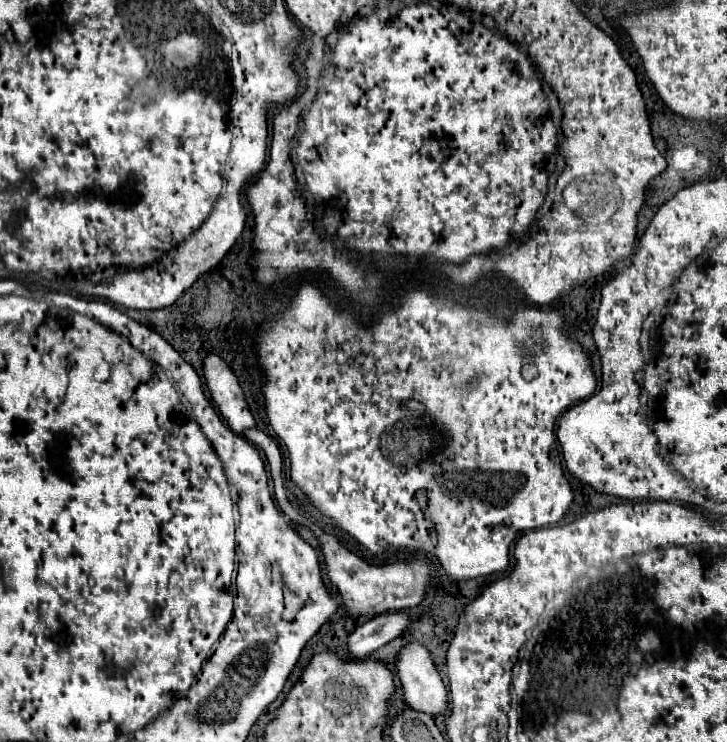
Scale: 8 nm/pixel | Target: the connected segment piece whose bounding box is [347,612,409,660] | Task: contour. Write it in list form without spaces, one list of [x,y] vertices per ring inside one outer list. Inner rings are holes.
[[[387,612],[367,620],[365,624],[357,626],[349,634],[349,640],[347,640],[349,658],[353,660],[367,658],[371,652],[381,648],[383,644],[401,636],[407,626],[409,626],[409,616],[401,612]]]

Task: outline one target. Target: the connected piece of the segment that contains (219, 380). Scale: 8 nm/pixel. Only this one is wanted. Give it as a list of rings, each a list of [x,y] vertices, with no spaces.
[[[209,354],[203,360],[203,372],[209,394],[231,430],[241,434],[245,428],[255,428],[255,420],[247,408],[243,390],[231,368],[217,354]]]

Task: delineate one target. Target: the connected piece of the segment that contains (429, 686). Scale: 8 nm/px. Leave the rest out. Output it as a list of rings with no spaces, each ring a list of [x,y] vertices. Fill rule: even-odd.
[[[409,642],[405,644],[399,654],[397,654],[397,660],[395,660],[395,668],[397,668],[397,676],[401,680],[401,688],[403,688],[403,696],[405,696],[405,702],[419,710],[419,712],[425,712],[425,714],[445,714],[447,708],[449,708],[449,702],[447,702],[447,690],[445,690],[445,684],[433,664],[433,658],[431,658],[431,652],[421,644],[421,642]]]

